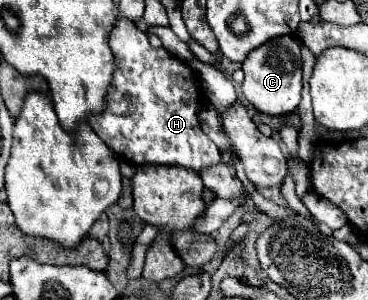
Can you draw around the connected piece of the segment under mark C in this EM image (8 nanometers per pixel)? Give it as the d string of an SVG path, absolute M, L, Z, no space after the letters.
M291 34L277 36L265 42L263 46L255 48L241 64L245 72L245 80L243 80L245 98L251 102L253 108L269 116L285 116L293 112L301 102L301 88L303 88L301 64L303 60L301 60L299 40Z

